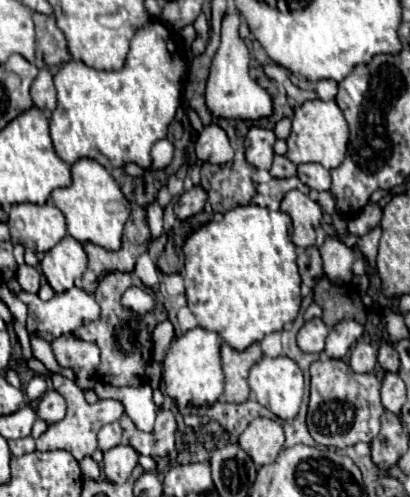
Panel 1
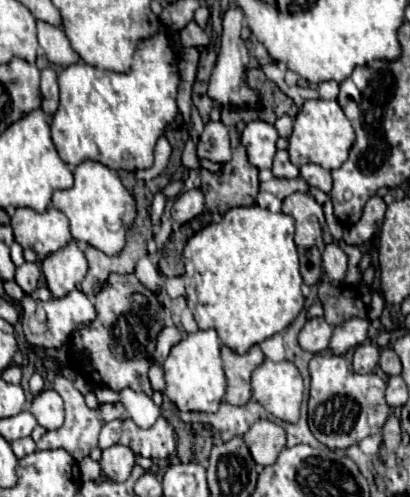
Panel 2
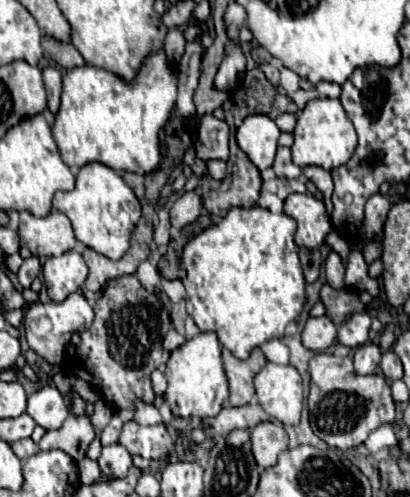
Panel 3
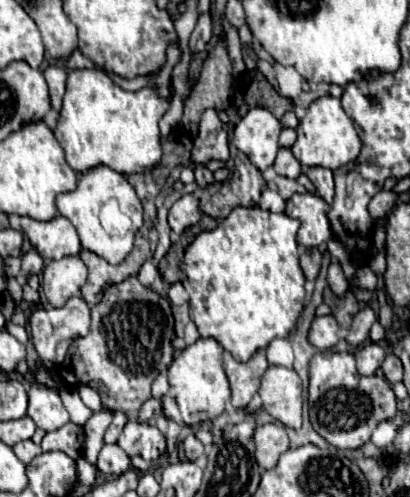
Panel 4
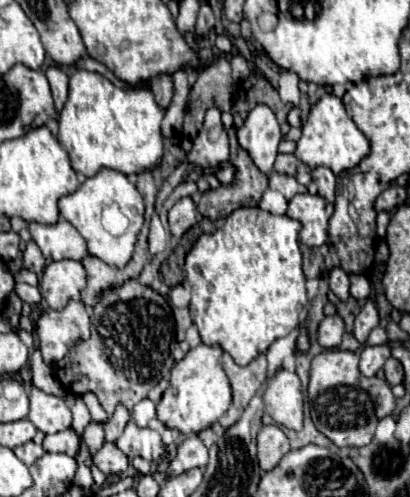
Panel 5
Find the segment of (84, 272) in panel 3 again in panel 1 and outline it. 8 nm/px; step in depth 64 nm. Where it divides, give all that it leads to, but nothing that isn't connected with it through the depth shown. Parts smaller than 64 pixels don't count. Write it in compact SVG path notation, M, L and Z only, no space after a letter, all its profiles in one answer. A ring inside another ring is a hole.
M64 236L52 250L48 250L40 262L44 276L48 278L54 292L66 292L80 280L86 268L86 252L82 244L72 238Z

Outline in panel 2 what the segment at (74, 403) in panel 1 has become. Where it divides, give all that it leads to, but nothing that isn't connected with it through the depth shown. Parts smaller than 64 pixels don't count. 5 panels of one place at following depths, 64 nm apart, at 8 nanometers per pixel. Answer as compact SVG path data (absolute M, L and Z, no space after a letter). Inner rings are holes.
M56 376L56 380L52 382L54 390L62 396L64 404L66 404L66 420L64 424L58 428L58 430L48 430L36 444L38 450L52 450L52 448L64 448L68 454L72 454L78 462L82 458L86 458L90 454L92 448L98 446L98 434L100 434L100 428L110 422L110 420L116 420L116 418L122 418L122 404L100 404L98 408L88 408L86 402L84 402L84 396L74 388L74 384L70 380L66 380L64 376Z

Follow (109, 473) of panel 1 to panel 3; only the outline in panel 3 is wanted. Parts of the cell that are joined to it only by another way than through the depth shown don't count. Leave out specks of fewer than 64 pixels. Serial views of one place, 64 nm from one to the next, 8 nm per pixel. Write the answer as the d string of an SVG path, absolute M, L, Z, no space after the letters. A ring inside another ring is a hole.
M112 444L112 446L102 448L102 456L98 458L98 464L100 464L102 474L124 478L132 466L132 456L122 444Z

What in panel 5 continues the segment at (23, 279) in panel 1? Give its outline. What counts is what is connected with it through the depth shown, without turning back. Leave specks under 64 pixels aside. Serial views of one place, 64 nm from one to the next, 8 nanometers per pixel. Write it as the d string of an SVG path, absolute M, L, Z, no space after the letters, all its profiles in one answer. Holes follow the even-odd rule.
M28 242L26 244L26 250L24 250L24 262L22 262L22 268L30 270L30 272L36 272L38 276L42 274L46 266L46 260L40 252L40 248L36 248L36 242Z

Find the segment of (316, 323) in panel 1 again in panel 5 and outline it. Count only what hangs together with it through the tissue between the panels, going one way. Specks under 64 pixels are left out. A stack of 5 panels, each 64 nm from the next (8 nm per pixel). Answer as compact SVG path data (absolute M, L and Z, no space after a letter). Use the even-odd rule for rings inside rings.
M338 314L328 316L318 326L318 344L322 348L336 348L342 342L342 334L344 334L342 318Z

